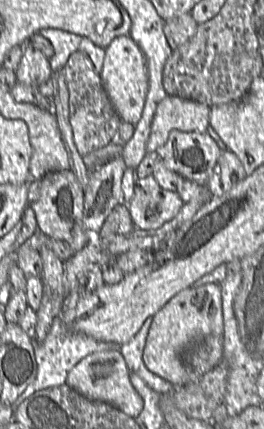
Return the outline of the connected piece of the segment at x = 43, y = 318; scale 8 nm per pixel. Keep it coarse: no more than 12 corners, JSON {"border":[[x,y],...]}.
{"border":[[40,231],[23,245],[39,251],[43,294],[34,342],[42,343],[65,297],[65,262]]}

